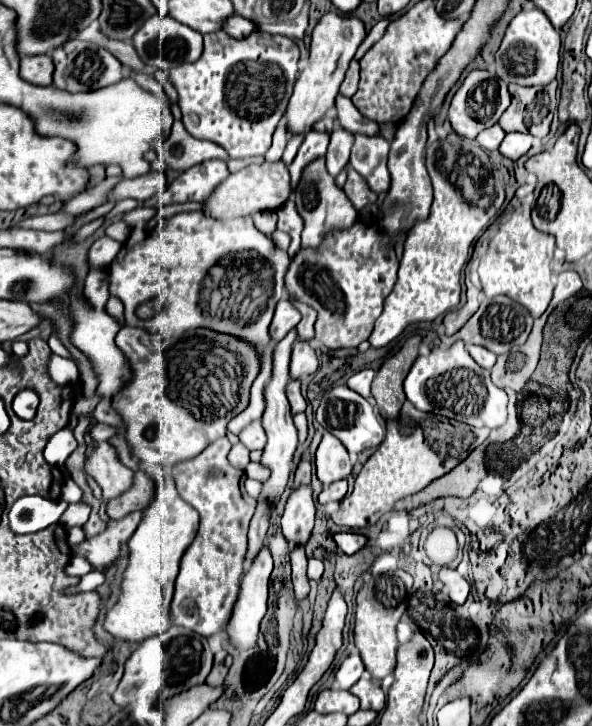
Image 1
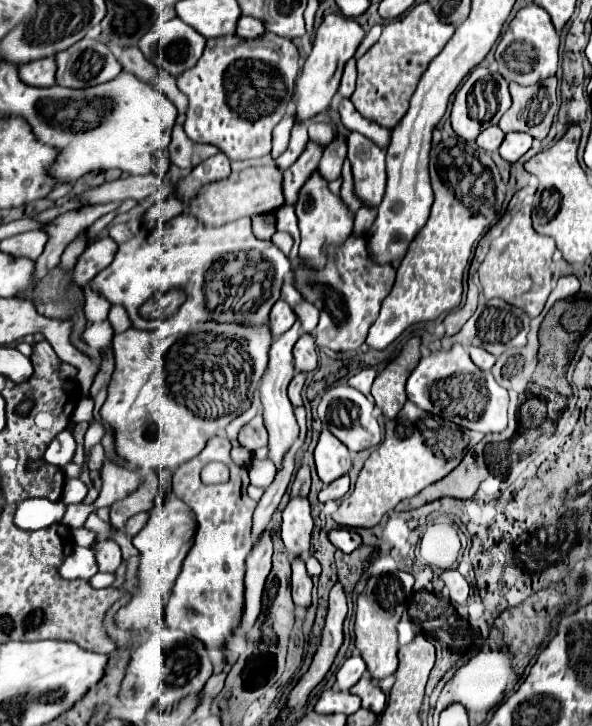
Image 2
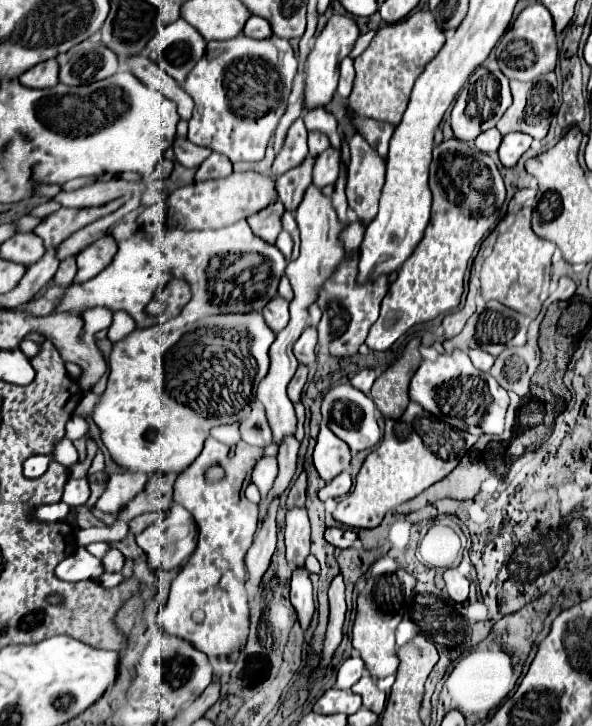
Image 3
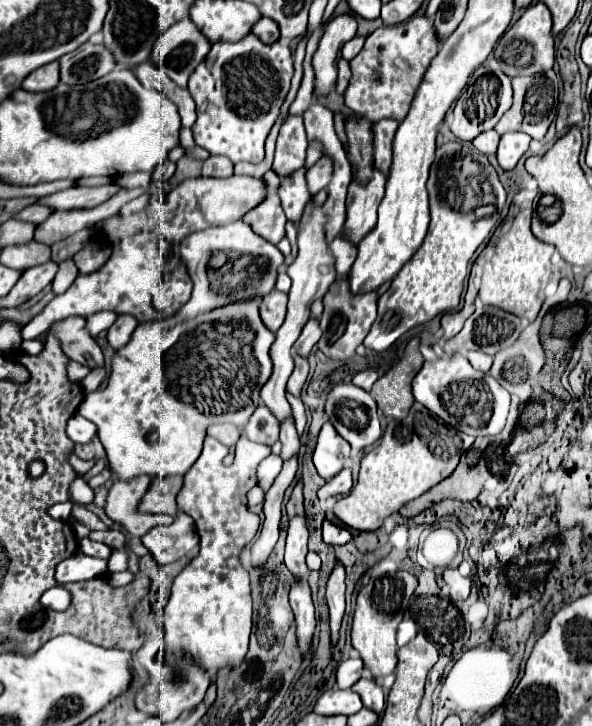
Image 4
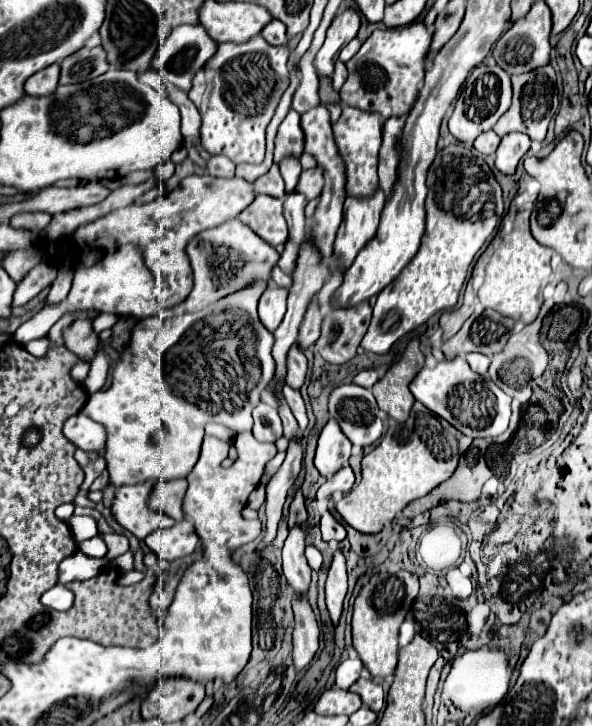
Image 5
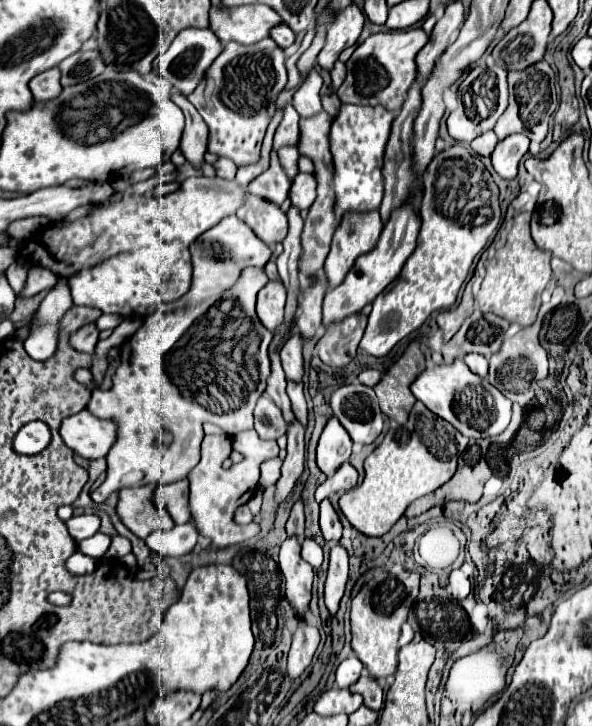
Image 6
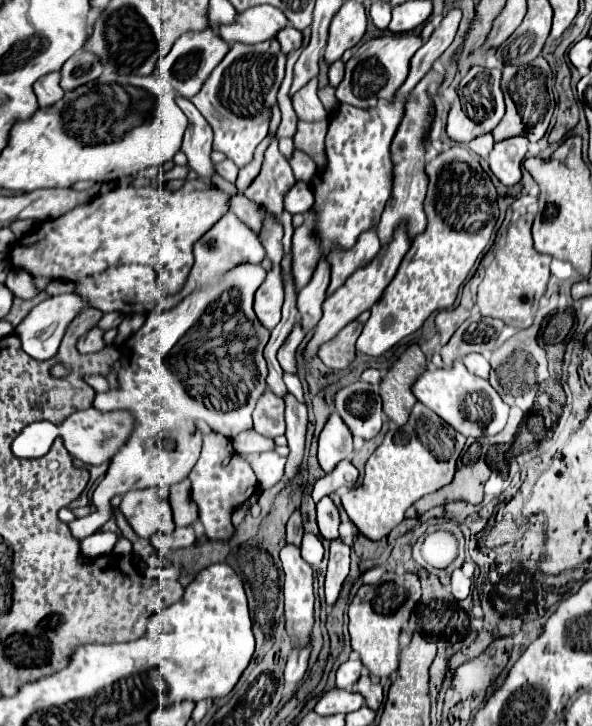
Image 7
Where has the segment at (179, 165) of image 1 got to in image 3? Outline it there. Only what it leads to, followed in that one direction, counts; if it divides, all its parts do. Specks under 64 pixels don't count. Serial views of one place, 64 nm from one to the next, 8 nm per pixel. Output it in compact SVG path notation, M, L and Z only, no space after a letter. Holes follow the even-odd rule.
M176 136L176 142L174 142L174 152L176 152L176 160L180 164L184 164L186 168L194 168L194 166L202 164L202 160L206 160L212 154L212 150L196 146L196 144L182 140L178 136Z

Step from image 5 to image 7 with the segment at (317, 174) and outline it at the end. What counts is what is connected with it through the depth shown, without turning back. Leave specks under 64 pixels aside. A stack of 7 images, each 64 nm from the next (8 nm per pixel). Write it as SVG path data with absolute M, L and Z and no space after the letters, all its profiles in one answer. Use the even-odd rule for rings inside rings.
M296 182L292 190L288 190L288 194L284 196L284 210L290 212L292 216L308 212L312 204L314 204L314 196L308 182Z

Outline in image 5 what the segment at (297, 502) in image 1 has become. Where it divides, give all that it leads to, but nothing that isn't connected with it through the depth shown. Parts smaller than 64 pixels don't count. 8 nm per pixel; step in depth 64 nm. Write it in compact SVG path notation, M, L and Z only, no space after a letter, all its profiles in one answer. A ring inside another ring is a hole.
M292 528L282 548L282 572L296 596L306 596L310 588L312 568L304 558L304 530Z

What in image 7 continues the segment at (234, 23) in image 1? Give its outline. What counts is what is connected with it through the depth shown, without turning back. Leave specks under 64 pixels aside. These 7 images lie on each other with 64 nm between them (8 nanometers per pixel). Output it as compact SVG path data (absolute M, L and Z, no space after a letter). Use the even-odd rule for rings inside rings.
M288 26L288 28L280 30L276 38L278 38L278 42L280 42L280 46L282 46L282 52L284 52L284 54L288 54L288 52L292 52L292 50L302 48L302 32L300 32L300 30L296 30L296 28L292 28L292 26Z

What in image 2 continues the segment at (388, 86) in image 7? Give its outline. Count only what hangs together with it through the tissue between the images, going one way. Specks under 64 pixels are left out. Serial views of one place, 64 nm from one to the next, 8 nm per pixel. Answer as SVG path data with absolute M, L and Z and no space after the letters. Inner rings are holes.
M428 2L416 4L404 16L386 24L380 40L356 62L358 80L356 80L356 90L350 96L354 108L364 118L380 126L394 128L408 110L410 96L420 76L426 72L430 60L442 52L442 48L446 46L452 34L454 34L454 26L442 24Z

